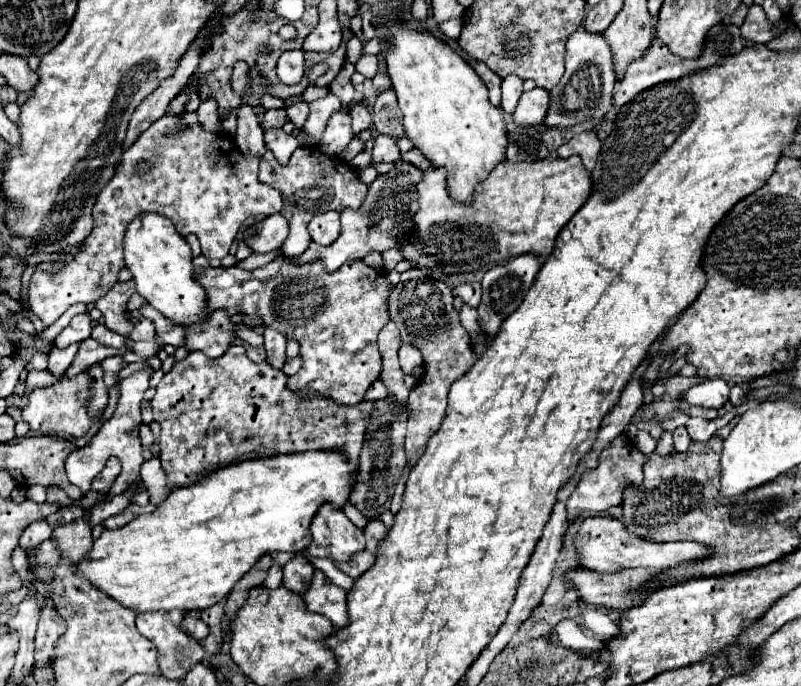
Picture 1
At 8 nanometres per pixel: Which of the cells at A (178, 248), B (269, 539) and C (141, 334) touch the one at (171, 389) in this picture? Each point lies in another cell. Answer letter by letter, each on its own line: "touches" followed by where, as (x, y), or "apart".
A: apart
B: touches (268, 457)
C: apart

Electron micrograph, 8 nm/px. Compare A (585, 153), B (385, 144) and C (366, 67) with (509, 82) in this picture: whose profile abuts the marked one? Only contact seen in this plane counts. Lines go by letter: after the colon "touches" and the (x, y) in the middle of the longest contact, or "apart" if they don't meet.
A: apart
B: apart
C: apart

